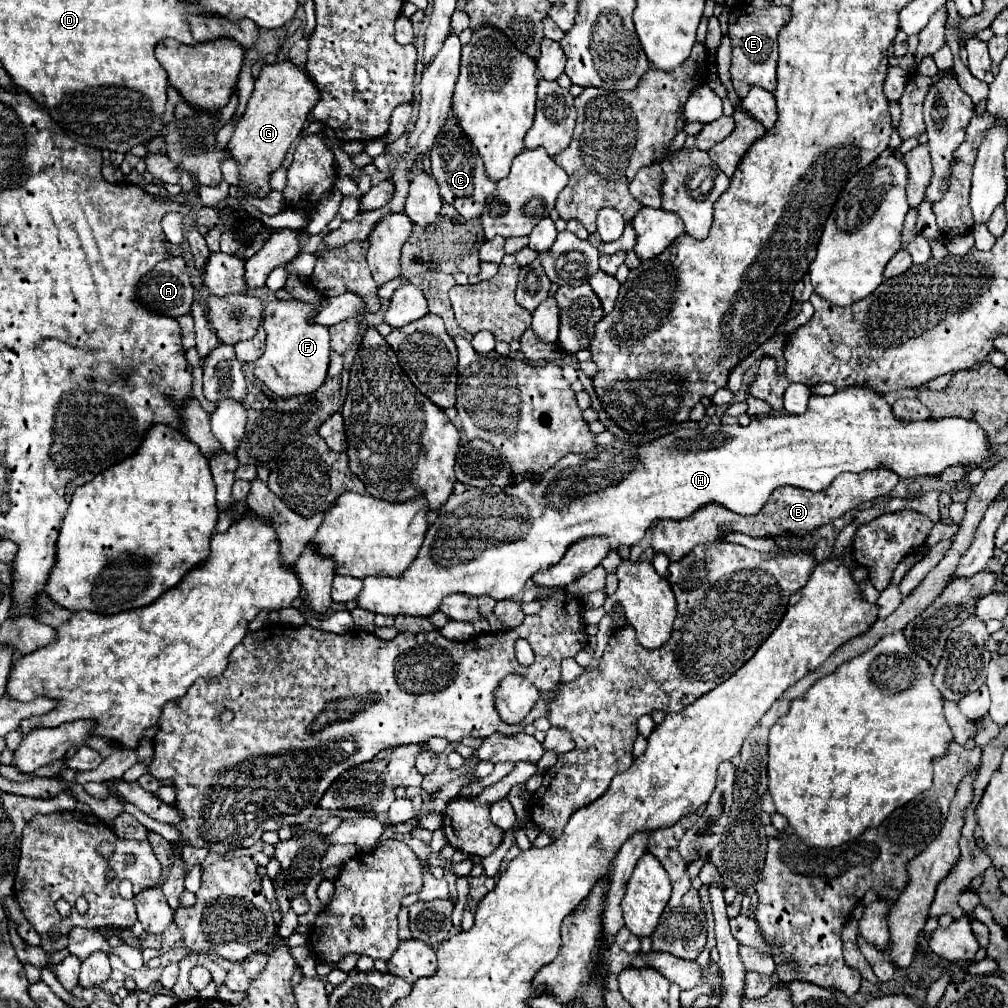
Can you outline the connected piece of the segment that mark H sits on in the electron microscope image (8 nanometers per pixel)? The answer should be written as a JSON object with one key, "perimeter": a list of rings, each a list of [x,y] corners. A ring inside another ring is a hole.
{"perimeter":[[[846,388],[836,392],[834,396],[812,396],[808,400],[808,410],[804,414],[786,414],[786,416],[764,416],[764,418],[754,418],[750,422],[750,426],[740,426],[740,424],[708,424],[706,428],[680,428],[664,438],[658,438],[650,444],[644,446],[632,446],[628,442],[620,442],[614,440],[608,446],[596,446],[592,452],[588,454],[568,454],[564,456],[554,468],[550,468],[548,472],[544,472],[538,480],[522,480],[516,486],[508,486],[508,492],[504,492],[504,488],[488,488],[488,490],[476,490],[476,488],[468,488],[464,494],[456,496],[452,494],[448,498],[448,502],[438,510],[438,518],[436,522],[430,526],[430,530],[424,536],[422,548],[418,552],[418,556],[414,558],[414,562],[404,570],[404,574],[400,574],[398,578],[390,578],[390,576],[368,576],[364,580],[364,588],[358,596],[358,606],[366,608],[374,614],[388,614],[388,616],[398,616],[398,614],[412,614],[412,616],[432,616],[438,610],[438,604],[444,596],[460,592],[460,594],[468,594],[468,596],[490,596],[494,600],[510,600],[516,594],[520,594],[526,586],[526,582],[536,574],[542,572],[554,564],[558,564],[562,560],[562,556],[566,554],[566,550],[588,536],[604,536],[604,538],[616,538],[620,544],[624,546],[634,546],[638,544],[646,530],[656,522],[656,520],[684,520],[688,516],[692,516],[694,512],[698,512],[700,508],[708,506],[708,504],[720,504],[736,514],[742,516],[752,516],[758,514],[762,510],[762,506],[766,504],[768,496],[780,488],[780,486],[796,486],[796,488],[804,488],[810,492],[820,492],[824,488],[828,488],[832,484],[832,480],[842,474],[842,472],[866,472],[866,470],[874,470],[874,468],[886,468],[896,472],[900,478],[918,478],[918,476],[940,476],[946,468],[950,466],[964,466],[964,468],[980,468],[986,462],[990,462],[994,458],[994,450],[988,444],[988,436],[984,434],[984,430],[980,428],[978,422],[974,420],[964,420],[958,417],[940,418],[940,420],[925,420],[917,422],[902,422],[892,414],[890,404],[878,394],[872,392],[870,388]],[[500,526],[500,538],[494,538],[496,528]]]}

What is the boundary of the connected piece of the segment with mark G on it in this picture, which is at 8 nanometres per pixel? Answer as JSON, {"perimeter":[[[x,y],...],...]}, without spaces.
{"perimeter":[[[288,60],[262,68],[262,74],[254,84],[246,114],[236,124],[226,148],[228,154],[238,162],[240,186],[246,194],[254,198],[266,198],[272,192],[270,176],[282,166],[290,144],[302,132],[306,116],[314,108],[316,100],[318,88],[312,84],[312,80],[308,80],[304,68],[296,68]]]}

